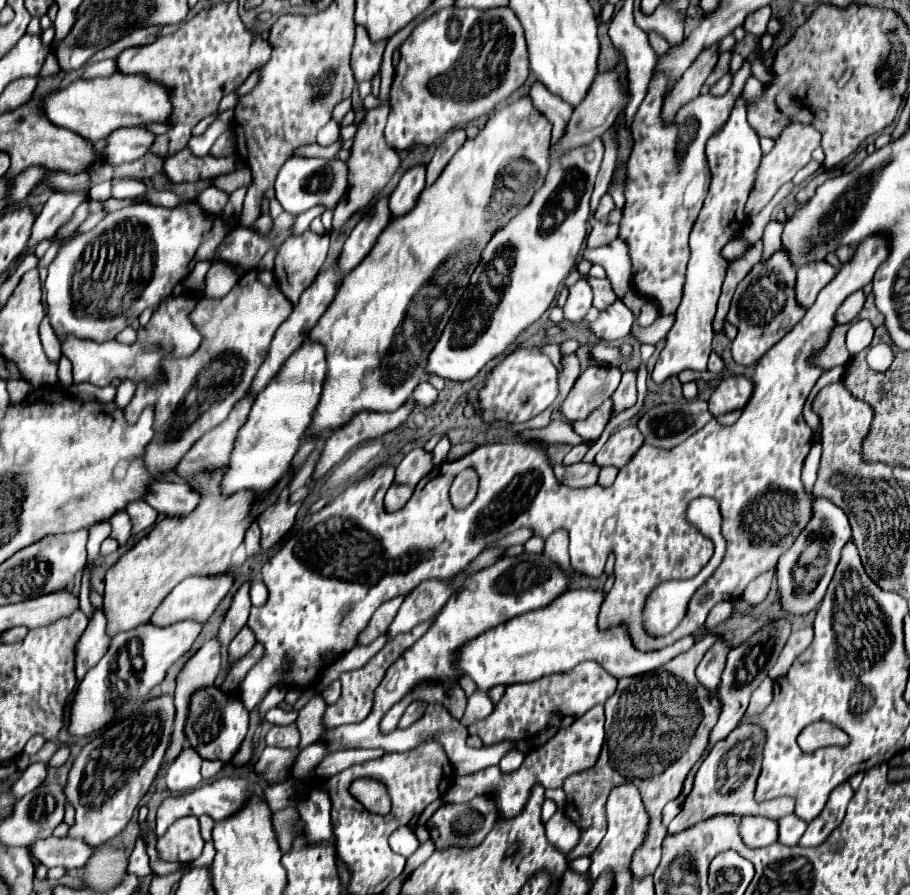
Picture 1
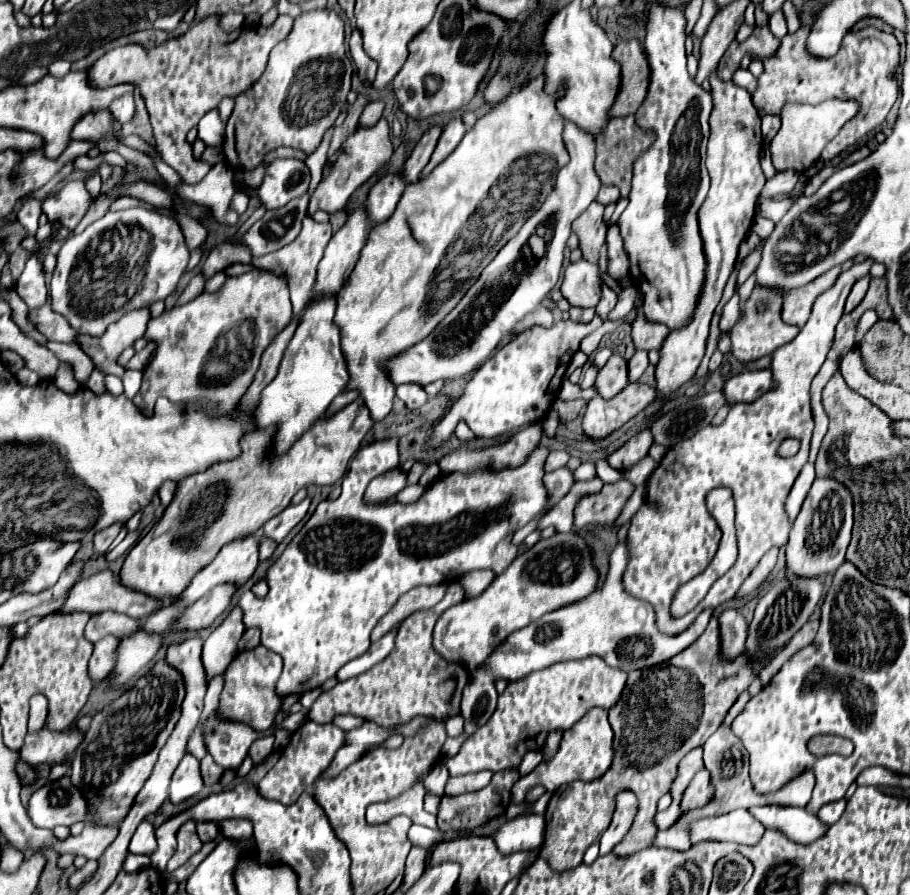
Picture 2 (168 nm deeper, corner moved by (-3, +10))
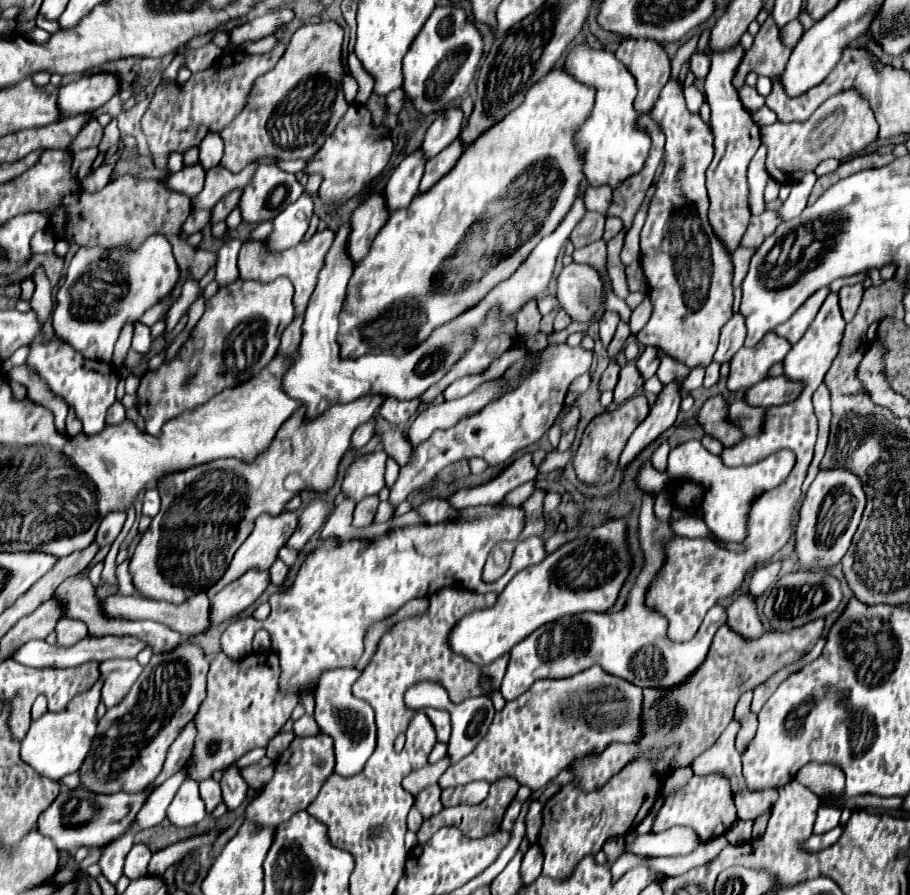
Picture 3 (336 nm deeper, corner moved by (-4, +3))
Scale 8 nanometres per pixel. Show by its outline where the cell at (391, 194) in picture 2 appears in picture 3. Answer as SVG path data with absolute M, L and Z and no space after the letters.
M415 151L407 155L401 165L393 171L387 187L385 187L385 203L391 211L409 207L411 199L419 193L419 181L423 175L423 153Z

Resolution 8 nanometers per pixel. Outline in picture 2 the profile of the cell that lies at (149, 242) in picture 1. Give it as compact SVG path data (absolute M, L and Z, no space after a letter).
M144 206L108 212L108 216L90 224L82 234L72 234L60 248L58 264L50 282L52 310L62 314L76 332L102 336L106 328L112 322L118 322L126 312L150 306L158 300L166 300L184 274L188 258L190 254L184 244L182 230L174 218L150 212Z

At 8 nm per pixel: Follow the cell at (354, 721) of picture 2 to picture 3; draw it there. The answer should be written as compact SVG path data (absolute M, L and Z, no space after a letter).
M305 714L298 720L294 721L293 732L296 736L308 737L320 733L320 729L313 715Z

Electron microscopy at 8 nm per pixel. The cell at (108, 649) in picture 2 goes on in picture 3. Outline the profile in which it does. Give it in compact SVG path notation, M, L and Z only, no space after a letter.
M111 659L101 663L99 671L101 677L105 679L101 689L101 699L109 709L127 695L133 681L141 675L143 667L137 663L137 659Z

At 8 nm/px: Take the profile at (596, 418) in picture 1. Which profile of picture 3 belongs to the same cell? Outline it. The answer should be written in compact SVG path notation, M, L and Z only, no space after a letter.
M637 395L633 399L629 399L627 403L623 403L619 409L611 411L609 413L609 419L605 417L605 413L597 415L585 429L583 433L583 439L581 439L581 445L577 449L577 455L573 459L573 465L575 465L575 471L577 471L577 477L587 481L587 483L603 483L603 481L609 481L615 473L615 467L617 467L617 461L619 461L619 455L627 443L627 439L631 437L631 433L637 429L637 425L647 417L649 413L649 403L647 403L647 397L645 395Z

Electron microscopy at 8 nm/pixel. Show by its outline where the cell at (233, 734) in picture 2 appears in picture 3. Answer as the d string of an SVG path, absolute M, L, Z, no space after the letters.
M237 765L227 767L223 771L221 789L223 789L223 801L225 801L227 809L235 809L241 805L241 801L245 799L245 793L247 793L247 783L245 783L245 779L241 779L241 771Z

